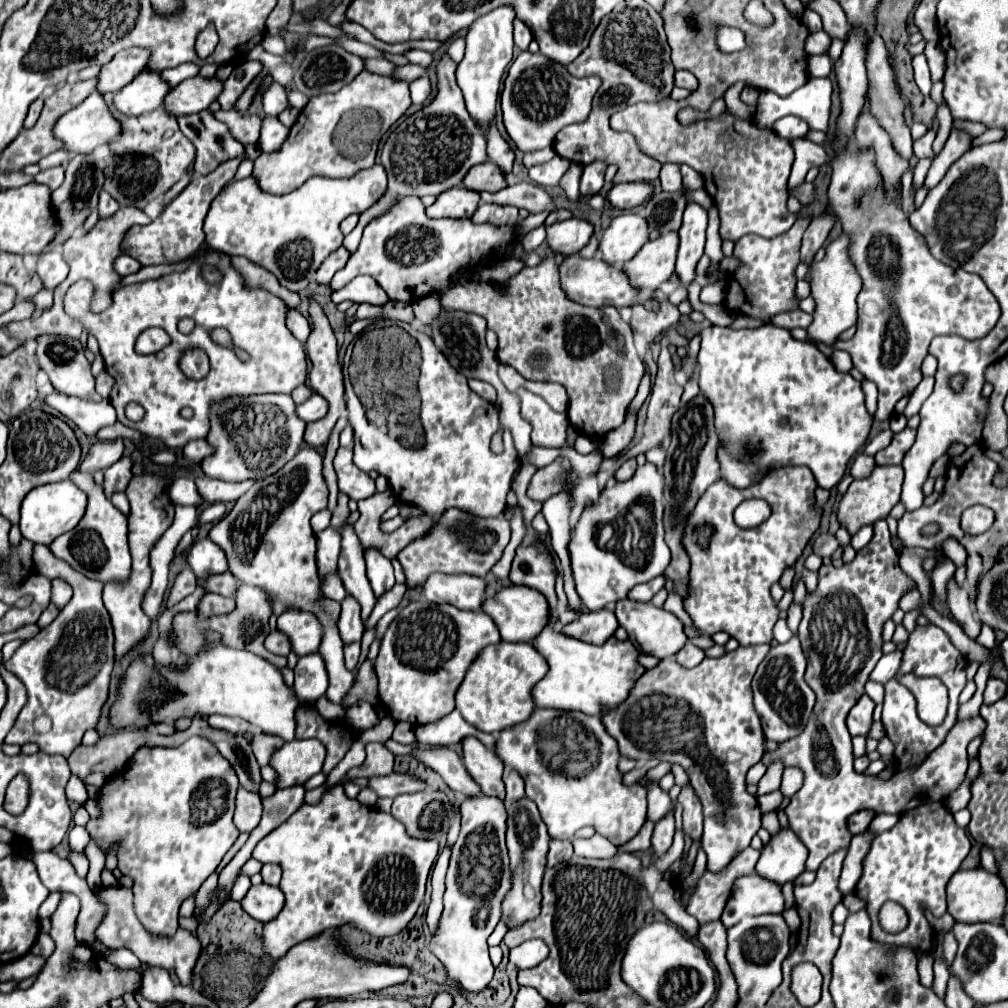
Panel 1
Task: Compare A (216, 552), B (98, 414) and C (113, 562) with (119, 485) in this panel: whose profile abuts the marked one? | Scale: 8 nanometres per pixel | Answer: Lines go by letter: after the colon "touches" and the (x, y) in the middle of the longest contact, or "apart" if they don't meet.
A: apart
B: apart
C: touches (104, 491)

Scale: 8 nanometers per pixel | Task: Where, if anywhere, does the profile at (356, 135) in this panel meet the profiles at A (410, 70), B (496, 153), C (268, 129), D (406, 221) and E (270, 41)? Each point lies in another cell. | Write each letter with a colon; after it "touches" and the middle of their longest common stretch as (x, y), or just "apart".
A: touches (400, 79)
B: apart
C: touches (280, 147)
D: apart
E: apart

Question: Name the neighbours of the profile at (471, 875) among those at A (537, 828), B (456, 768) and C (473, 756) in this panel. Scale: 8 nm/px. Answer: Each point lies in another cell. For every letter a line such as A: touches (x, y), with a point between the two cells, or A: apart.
A: touches (510, 885)
B: touches (471, 796)
C: touches (493, 796)

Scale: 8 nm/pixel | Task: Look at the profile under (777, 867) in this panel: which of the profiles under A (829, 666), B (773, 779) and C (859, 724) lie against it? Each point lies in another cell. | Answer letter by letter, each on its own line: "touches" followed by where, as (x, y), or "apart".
A: touches (801, 843)
B: apart
C: apart

